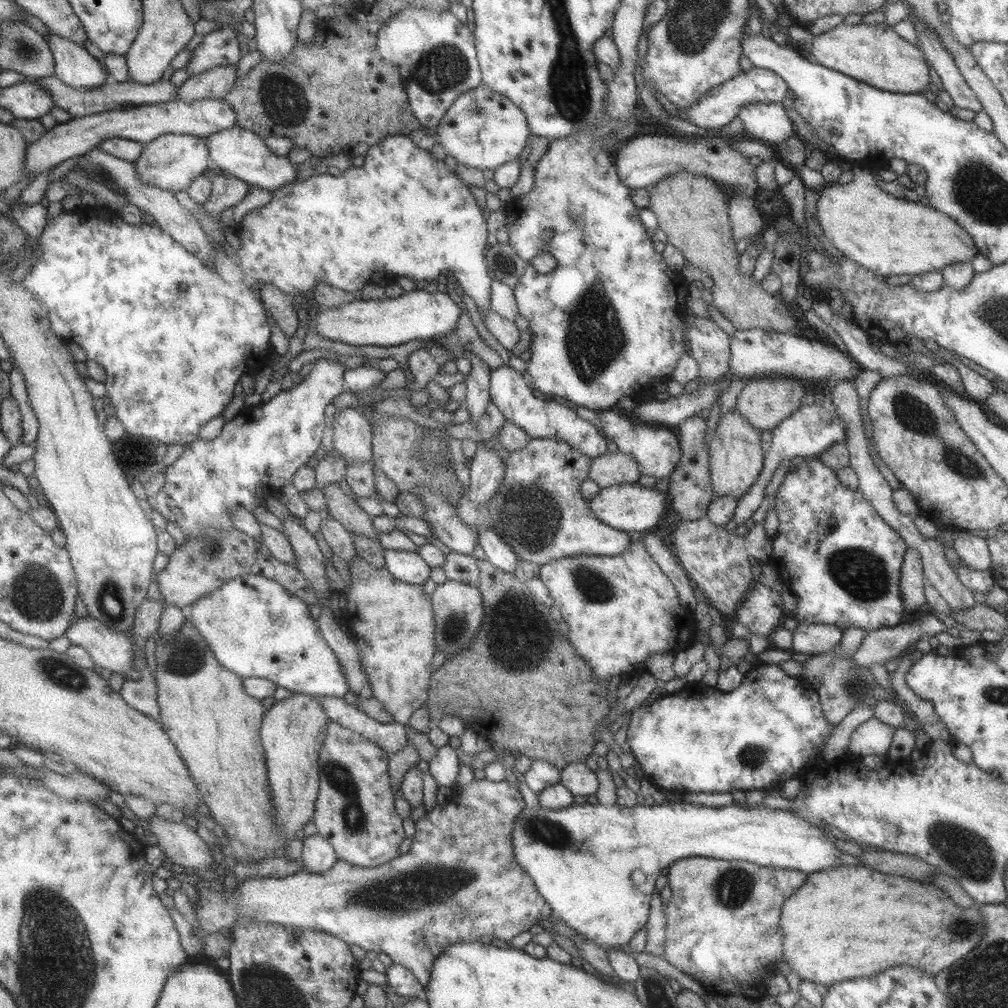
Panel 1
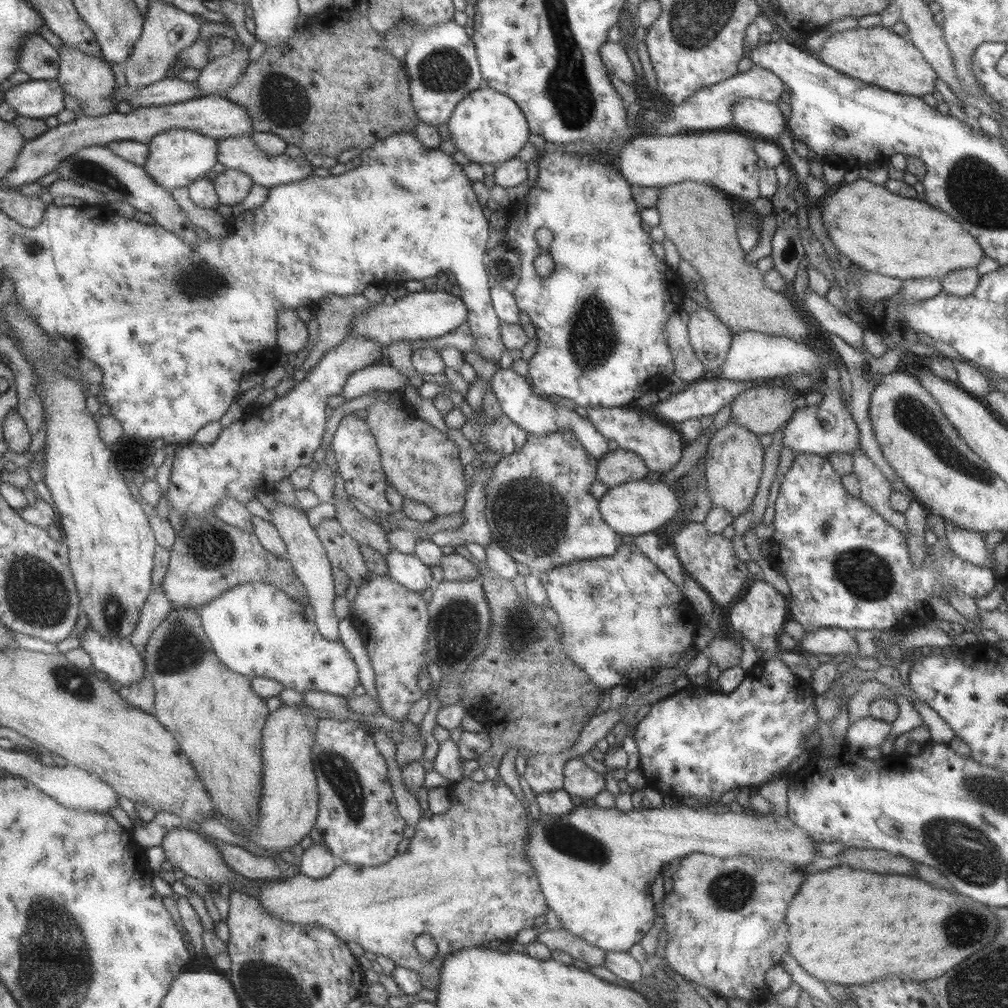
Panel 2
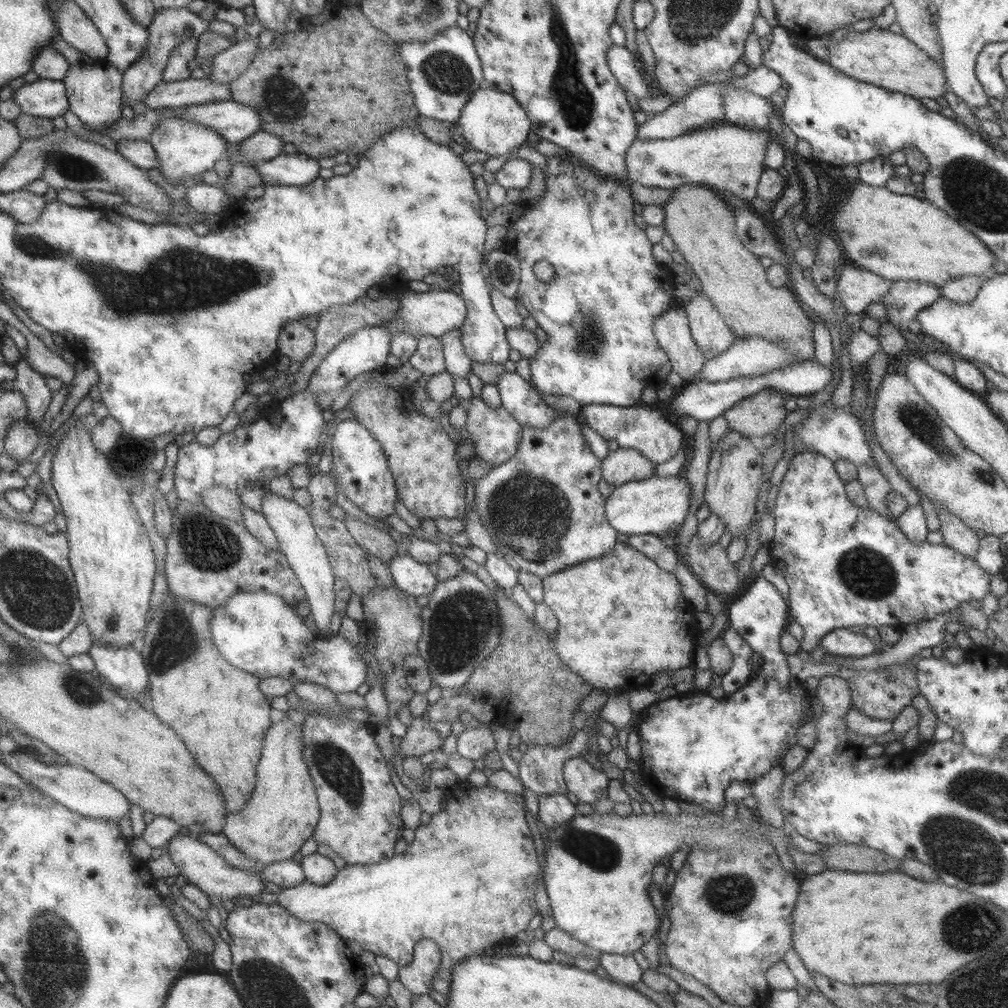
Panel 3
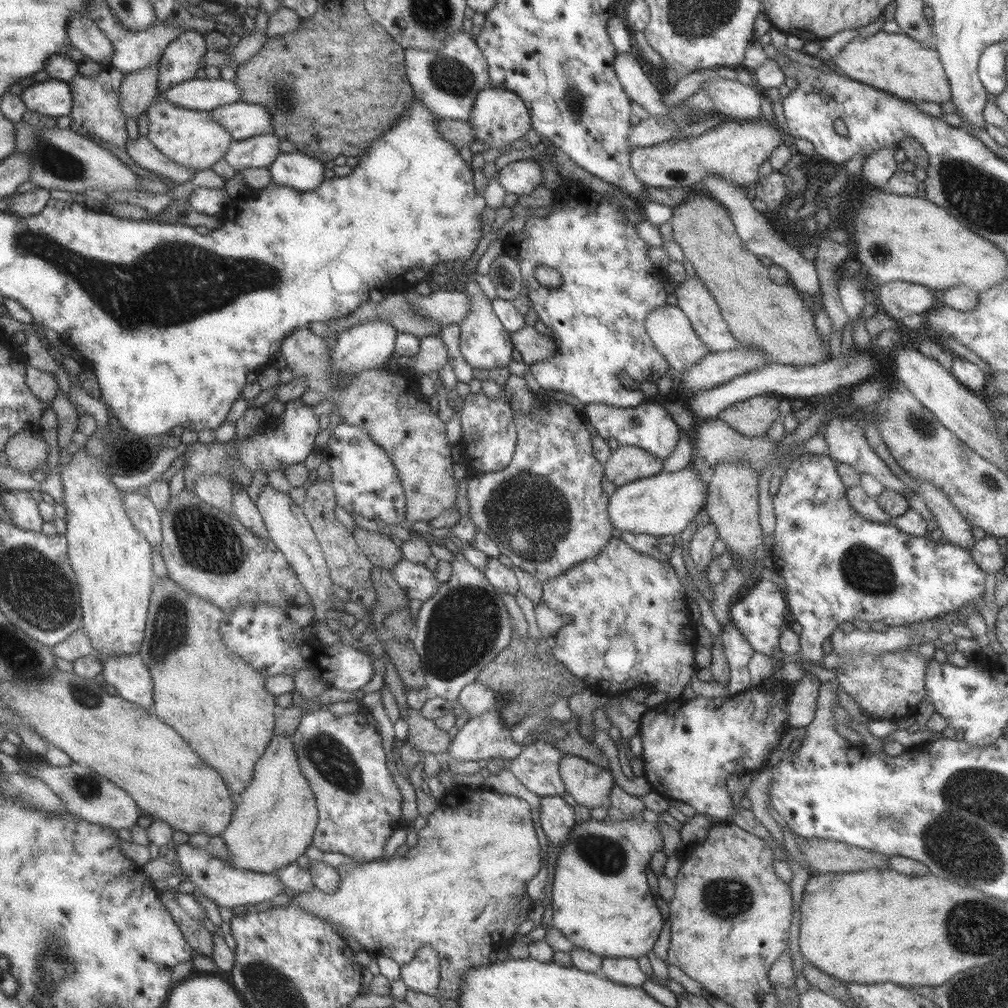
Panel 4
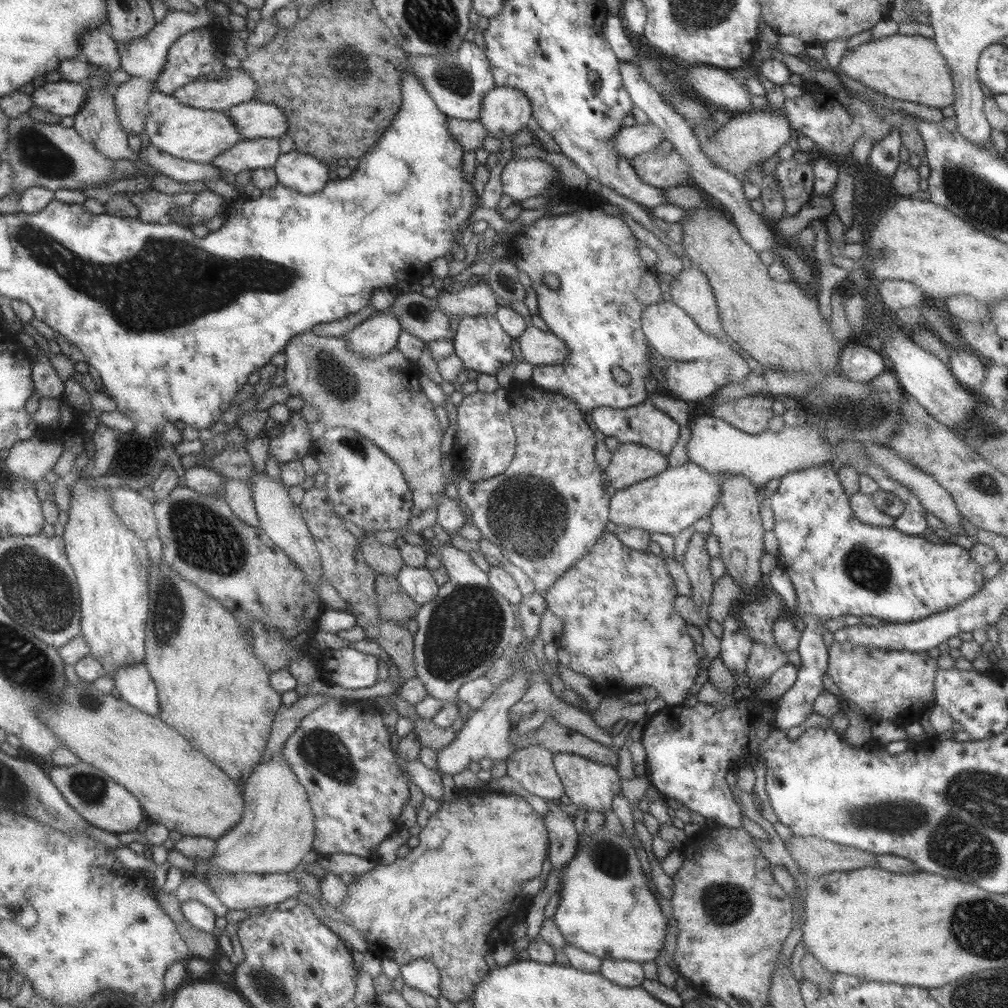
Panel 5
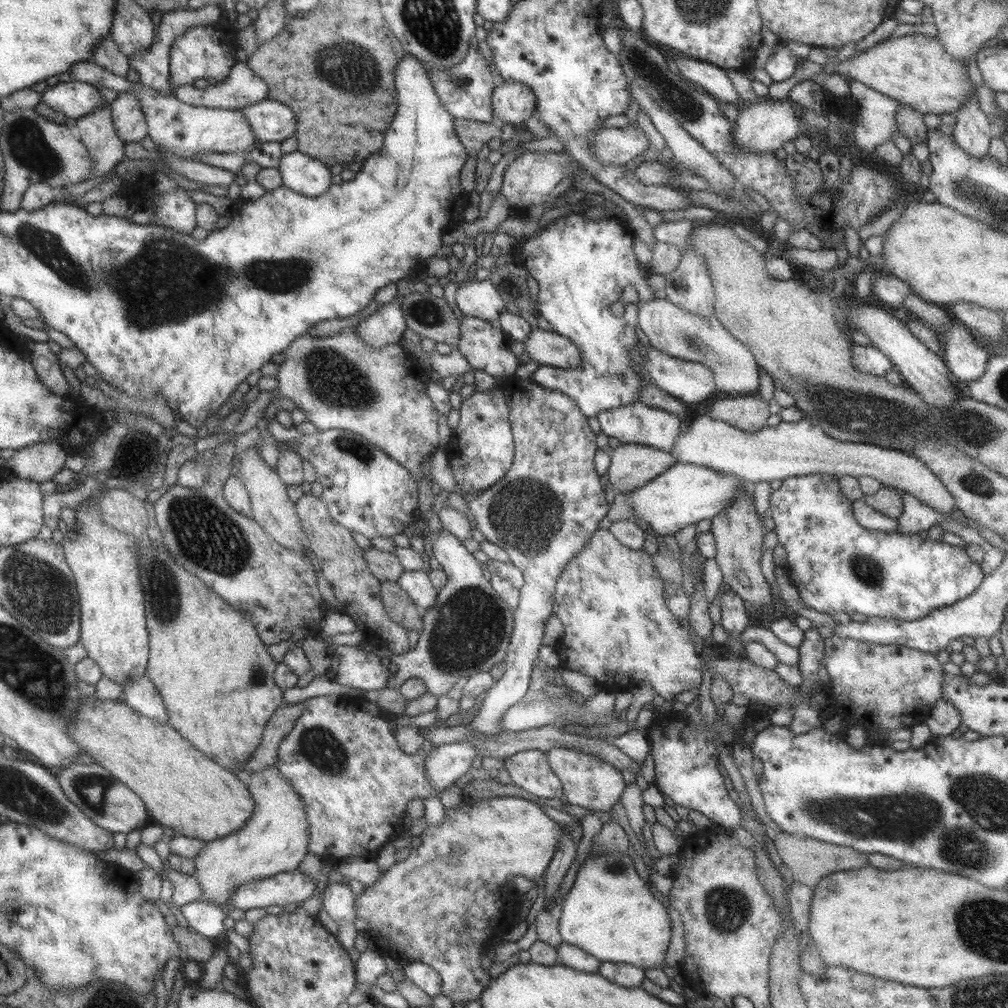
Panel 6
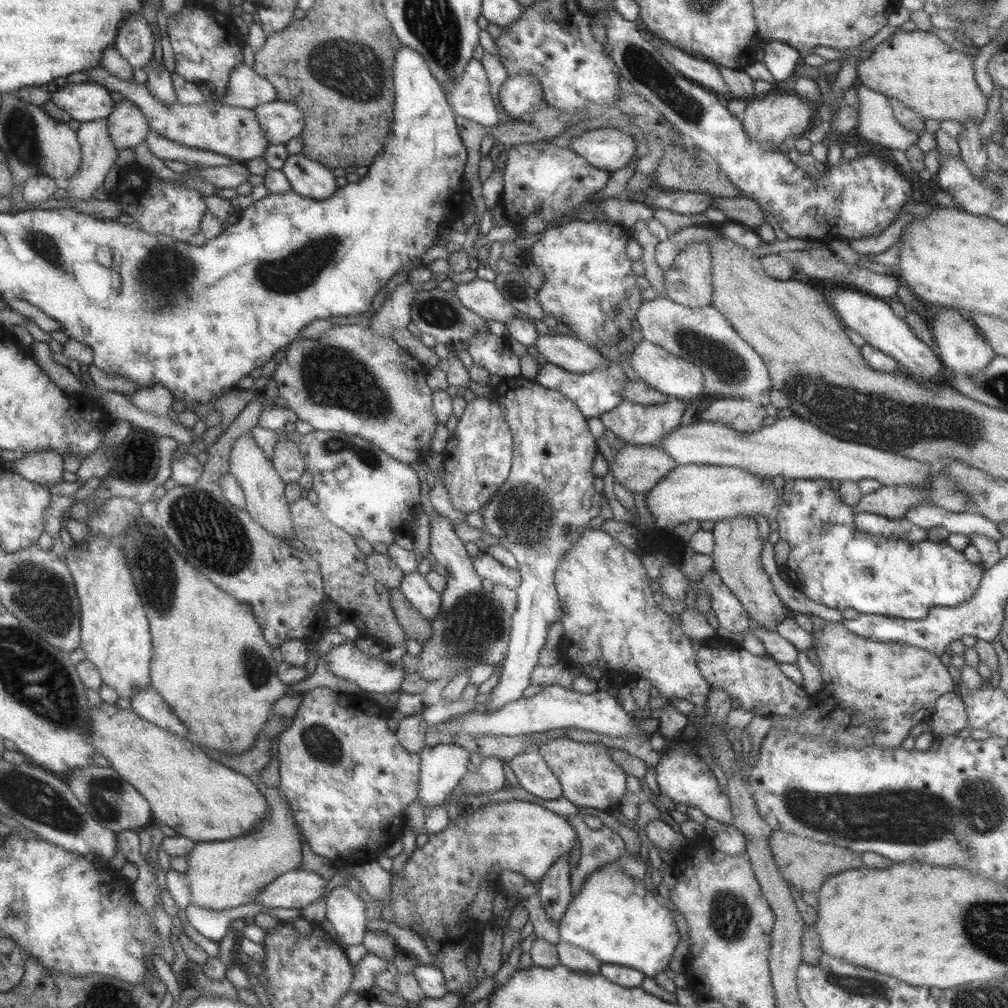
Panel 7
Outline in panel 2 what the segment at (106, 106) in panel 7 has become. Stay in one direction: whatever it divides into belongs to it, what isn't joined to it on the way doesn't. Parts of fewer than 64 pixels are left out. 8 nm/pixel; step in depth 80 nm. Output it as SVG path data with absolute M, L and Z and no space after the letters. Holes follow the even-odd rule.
M33 80L13 84L3 93L3 103L9 105L18 116L45 119L65 108L62 88L55 80Z

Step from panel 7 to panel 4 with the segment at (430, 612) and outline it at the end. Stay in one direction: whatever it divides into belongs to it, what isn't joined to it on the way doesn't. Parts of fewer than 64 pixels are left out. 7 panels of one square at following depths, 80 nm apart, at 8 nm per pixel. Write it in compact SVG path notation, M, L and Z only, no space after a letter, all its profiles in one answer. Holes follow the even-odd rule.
M401 558L389 571L409 600L423 602L437 593L439 584L432 571L421 563L415 564Z

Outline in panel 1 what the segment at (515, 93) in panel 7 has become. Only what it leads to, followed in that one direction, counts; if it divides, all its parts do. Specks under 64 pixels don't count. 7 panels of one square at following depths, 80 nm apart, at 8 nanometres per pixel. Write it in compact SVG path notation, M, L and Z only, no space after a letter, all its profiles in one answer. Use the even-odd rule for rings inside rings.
M479 84L462 92L441 116L435 130L436 142L457 165L475 170L495 171L501 164L518 159L529 141L530 132L525 116L506 96Z

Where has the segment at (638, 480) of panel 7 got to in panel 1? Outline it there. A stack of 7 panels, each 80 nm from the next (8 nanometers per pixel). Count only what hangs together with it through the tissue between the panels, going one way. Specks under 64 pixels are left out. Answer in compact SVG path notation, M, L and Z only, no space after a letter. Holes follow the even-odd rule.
M605 452L590 460L586 478L604 489L614 484L637 482L640 472L637 461L627 454Z

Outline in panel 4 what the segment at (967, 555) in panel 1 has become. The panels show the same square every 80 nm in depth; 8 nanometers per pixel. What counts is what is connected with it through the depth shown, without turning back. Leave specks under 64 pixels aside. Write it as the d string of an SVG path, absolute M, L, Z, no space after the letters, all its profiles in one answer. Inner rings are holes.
M915 482L919 486L919 493L927 510L934 516L937 527L942 532L942 536L947 542L961 547L963 550L969 550L975 544L971 527L965 522L965 519L957 512L957 509L950 504L940 490L928 482Z

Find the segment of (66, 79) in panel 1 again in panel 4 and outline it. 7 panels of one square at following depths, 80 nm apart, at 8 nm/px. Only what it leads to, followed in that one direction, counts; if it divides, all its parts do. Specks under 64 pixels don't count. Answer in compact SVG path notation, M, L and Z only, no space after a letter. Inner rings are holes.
M111 66L102 67L95 77L81 75L72 76L66 83L71 95L70 120L79 124L89 136L97 137L112 147L125 150L128 137L125 130L125 117L119 110L119 87L124 73Z

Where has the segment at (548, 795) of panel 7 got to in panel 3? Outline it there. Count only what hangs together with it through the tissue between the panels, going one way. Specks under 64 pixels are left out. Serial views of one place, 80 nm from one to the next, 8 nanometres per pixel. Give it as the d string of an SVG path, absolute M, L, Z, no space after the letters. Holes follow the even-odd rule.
M581 729L560 747L524 747L518 764L521 784L536 795L567 794L561 774L563 763L573 756L582 756L589 742L587 732Z

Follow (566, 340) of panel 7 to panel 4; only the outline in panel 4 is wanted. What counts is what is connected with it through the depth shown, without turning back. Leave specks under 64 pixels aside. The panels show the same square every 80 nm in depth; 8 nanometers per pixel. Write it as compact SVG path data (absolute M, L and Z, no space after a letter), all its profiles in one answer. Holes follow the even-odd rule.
M523 325L510 333L511 344L521 355L525 364L533 364L551 356L556 351L553 339L540 334L533 326Z

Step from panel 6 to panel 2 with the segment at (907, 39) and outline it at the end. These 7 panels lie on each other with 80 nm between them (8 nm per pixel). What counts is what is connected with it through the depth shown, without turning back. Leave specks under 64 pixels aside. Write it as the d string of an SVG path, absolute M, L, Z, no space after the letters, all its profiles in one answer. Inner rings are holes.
M881 25L834 32L827 36L817 52L809 51L837 72L889 92L920 97L935 89L935 71L925 62L921 52L905 36Z

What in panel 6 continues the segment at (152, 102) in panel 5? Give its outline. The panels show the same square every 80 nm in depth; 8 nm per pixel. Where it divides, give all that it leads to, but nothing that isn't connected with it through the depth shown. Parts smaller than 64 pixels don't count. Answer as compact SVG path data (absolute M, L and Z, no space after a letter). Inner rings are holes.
M91 61L76 62L67 71L72 81L92 85L97 82L101 86L115 90L116 93L133 93L139 100L144 114L147 136L157 147L163 147L171 155L189 159L205 153L231 154L235 152L237 154L237 152L253 150L255 142L259 142L253 137L247 119L237 109L204 108L184 104L174 95L154 91L139 82L127 81L125 77L109 72Z

